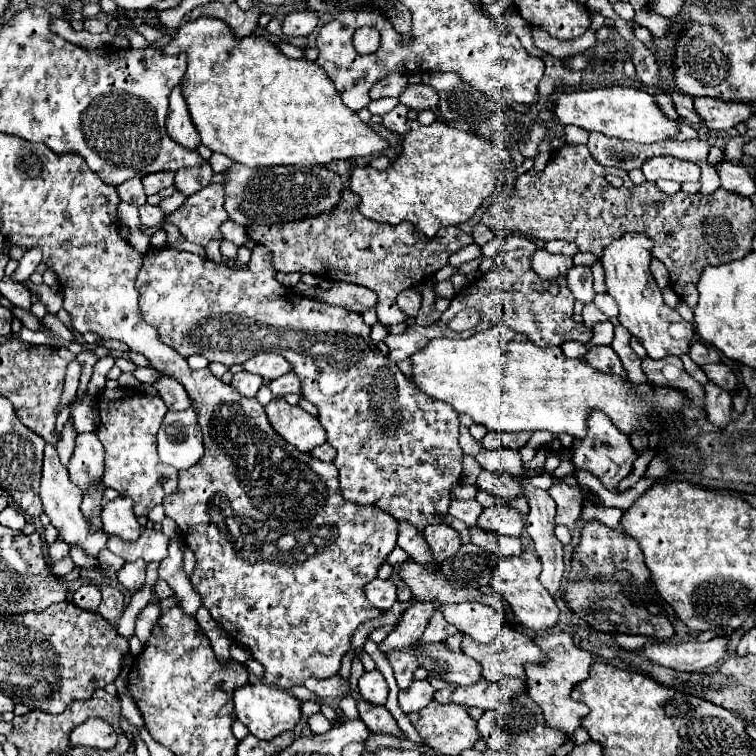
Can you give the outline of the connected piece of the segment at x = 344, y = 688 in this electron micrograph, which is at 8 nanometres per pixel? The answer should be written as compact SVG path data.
M335 674L333 678L325 678L325 680L315 680L315 678L309 678L307 682L305 682L305 686L311 690L311 692L315 692L315 694L319 694L321 698L345 698L345 696L349 696L349 692L351 692L351 684L349 684L349 680L347 678L341 678L339 674Z

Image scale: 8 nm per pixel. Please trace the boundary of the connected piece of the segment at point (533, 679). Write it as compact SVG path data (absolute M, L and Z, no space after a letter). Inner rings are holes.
M561 632L561 634L547 634L547 636L537 636L533 638L535 644L543 650L545 654L545 662L539 664L527 664L525 666L525 674L527 674L527 688L529 688L529 696L541 706L547 722L555 728L561 728L567 732L567 736L573 736L573 732L579 728L581 718L587 714L587 706L573 702L571 700L571 688L581 682L583 678L587 678L589 674L589 666L591 666L591 654L587 654L585 650L575 648L573 638L569 632Z

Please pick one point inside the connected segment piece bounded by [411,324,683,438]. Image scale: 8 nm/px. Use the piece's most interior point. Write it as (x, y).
(502, 381)

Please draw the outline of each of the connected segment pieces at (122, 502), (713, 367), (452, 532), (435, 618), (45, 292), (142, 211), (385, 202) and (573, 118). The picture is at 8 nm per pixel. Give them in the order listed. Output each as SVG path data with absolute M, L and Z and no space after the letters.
M127 496L107 502L101 510L101 520L107 534L115 534L127 542L135 542L141 534L141 526L133 514L133 502Z
M721 362L719 364L705 364L703 366L703 372L707 374L707 378L713 384L721 386L727 392L735 390L735 386L737 386L737 378L735 378L735 374L731 372L731 368L727 364L721 364Z
M431 524L423 530L423 538L431 548L433 554L433 562L435 568L441 566L443 560L447 560L449 556L453 556L461 542L459 542L459 532L447 524Z
M435 610L435 614L431 616L431 622L425 628L425 634L419 640L419 644L443 642L443 640L447 640L447 636L451 636L455 632L457 632L457 628L453 624L447 624L447 620L443 618L443 614L439 610Z
M29 280L27 282L23 282L31 292L39 292L41 294L41 302L47 306L47 310L49 310L49 314L57 314L59 310L61 310L61 306L63 306L63 288L61 286L53 286L53 288L49 288L49 286L35 286L35 284L31 284Z
M143 204L143 206L139 208L139 220L141 220L141 224L145 224L145 226L161 226L163 218L165 218L165 214L163 214L161 208L157 208L157 206Z
M411 120L411 130L403 136L403 150L385 170L371 166L353 168L349 190L361 198L359 210L375 220L397 226L411 222L427 238L439 228L457 226L469 220L481 202L493 194L503 168L513 162L507 150L499 150L481 136L457 130L435 120L429 126Z
M611 86L611 88L593 88L593 90L569 90L557 96L555 116L563 126L579 126L587 132L601 132L611 138L619 140L633 140L639 144L651 144L657 140L667 140L677 134L677 120L669 120L663 116L655 98L643 90L625 88L625 86Z

